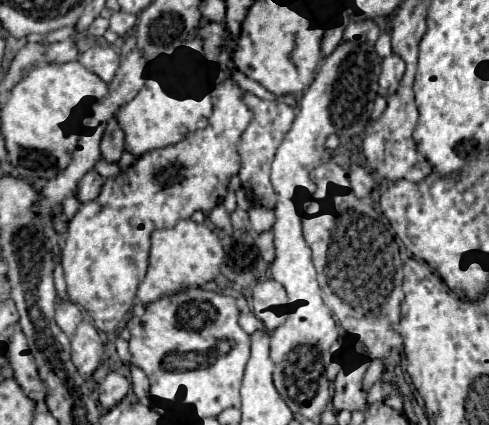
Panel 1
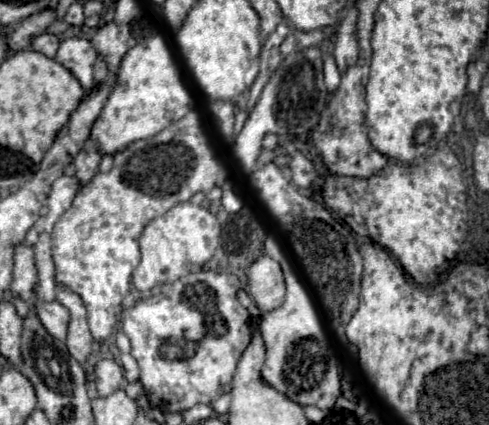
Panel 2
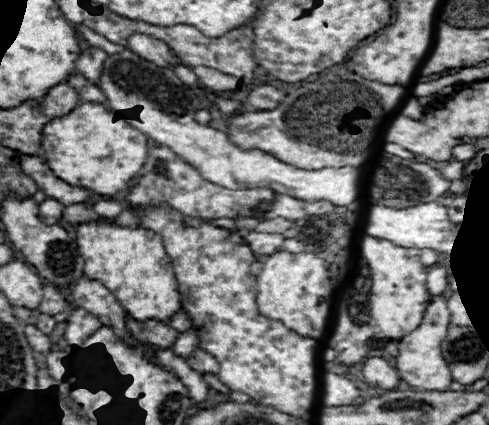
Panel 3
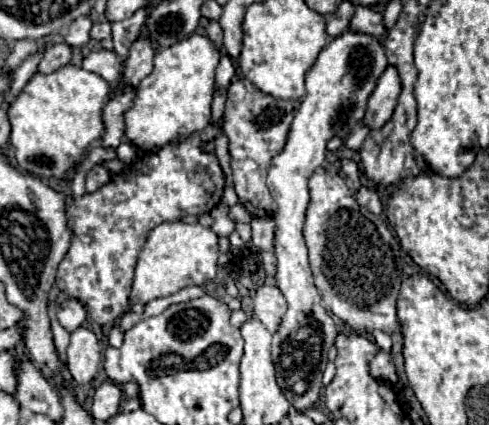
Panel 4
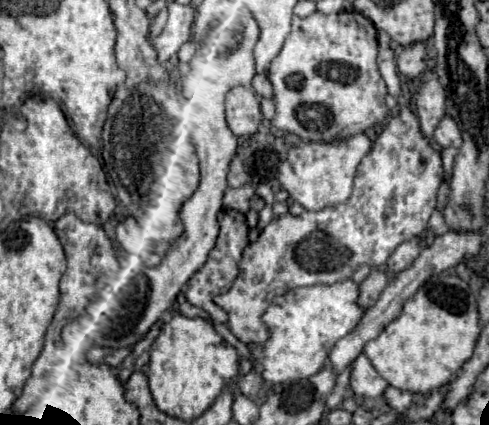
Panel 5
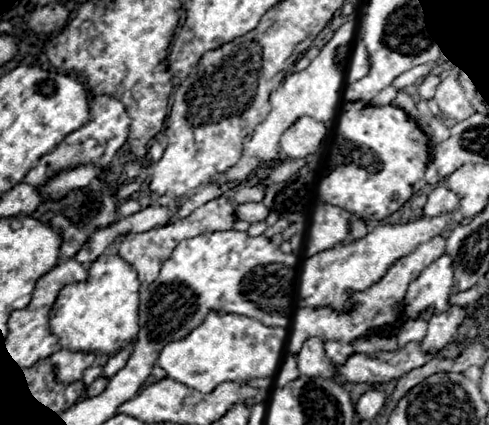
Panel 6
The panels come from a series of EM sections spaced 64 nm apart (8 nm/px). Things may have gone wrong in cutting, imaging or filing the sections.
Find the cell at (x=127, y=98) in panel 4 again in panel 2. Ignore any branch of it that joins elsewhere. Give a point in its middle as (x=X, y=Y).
(x=88, y=160)

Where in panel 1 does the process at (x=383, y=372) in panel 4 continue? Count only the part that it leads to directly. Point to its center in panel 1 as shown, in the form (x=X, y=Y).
(x=377, y=371)

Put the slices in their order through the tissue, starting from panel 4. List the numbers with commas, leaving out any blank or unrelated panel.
4, 3, 1, 5, 2, 6

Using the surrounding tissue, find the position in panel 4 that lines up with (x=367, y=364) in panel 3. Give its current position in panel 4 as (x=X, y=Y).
(x=116, y=381)

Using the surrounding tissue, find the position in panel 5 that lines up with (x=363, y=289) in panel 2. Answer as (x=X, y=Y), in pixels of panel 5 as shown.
(x=105, y=109)

